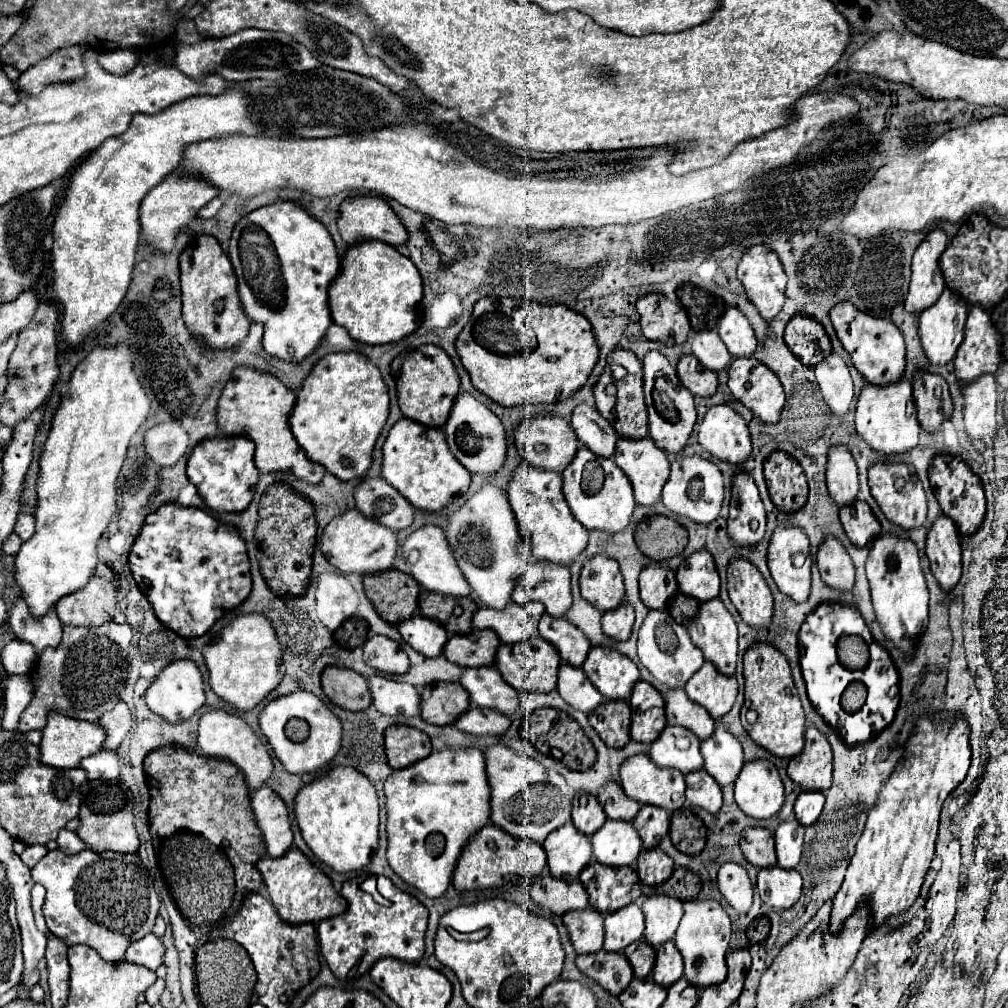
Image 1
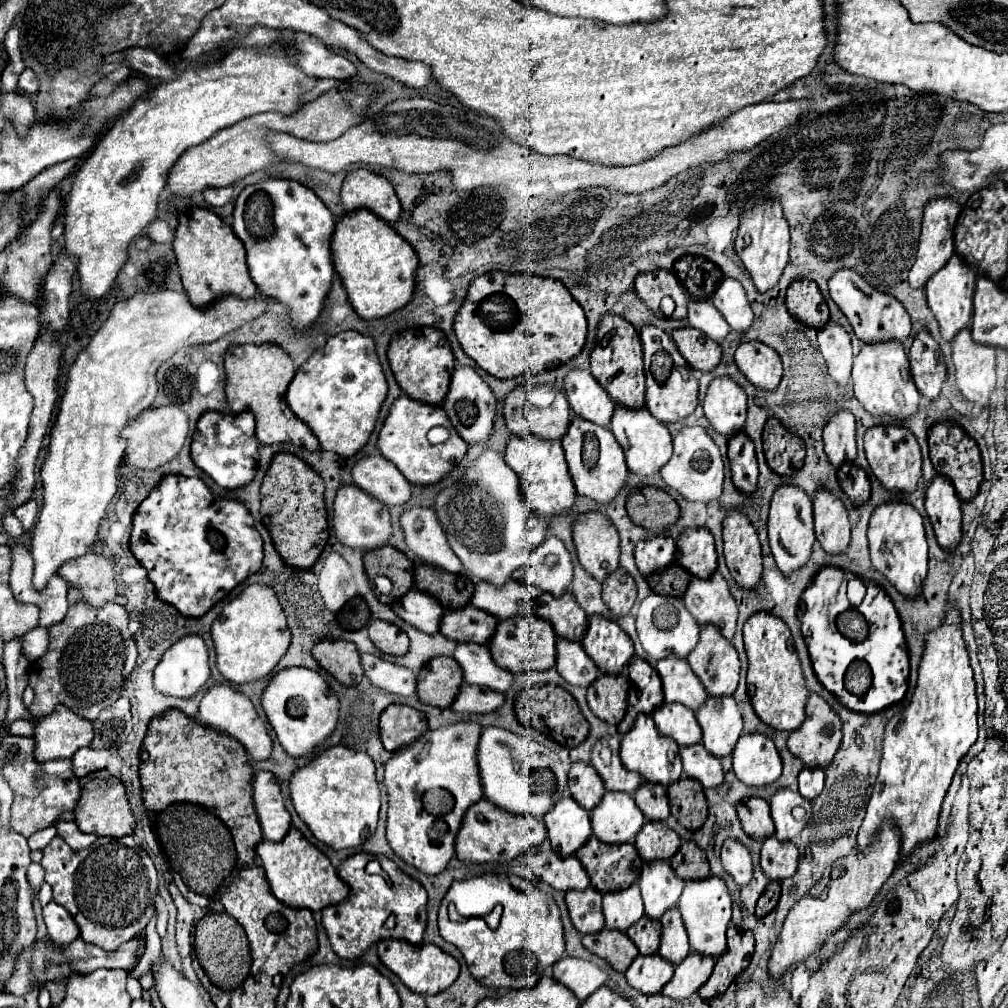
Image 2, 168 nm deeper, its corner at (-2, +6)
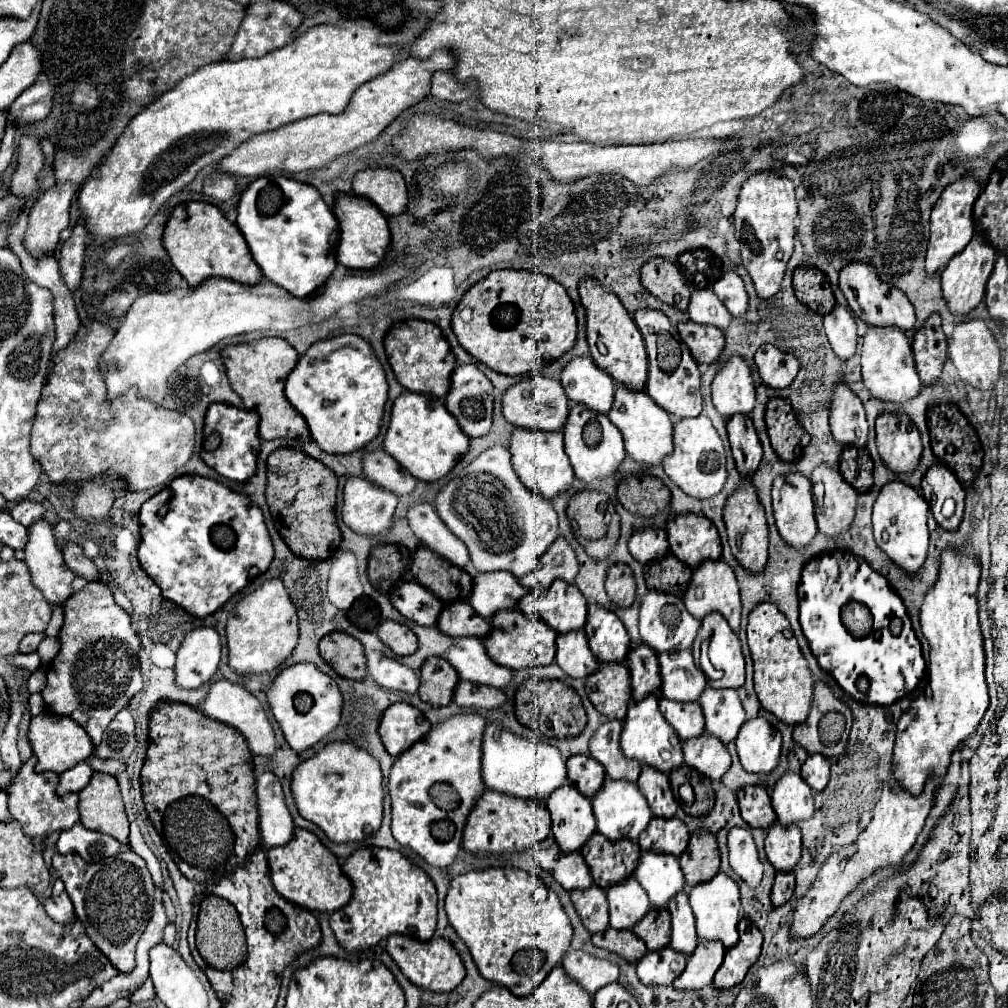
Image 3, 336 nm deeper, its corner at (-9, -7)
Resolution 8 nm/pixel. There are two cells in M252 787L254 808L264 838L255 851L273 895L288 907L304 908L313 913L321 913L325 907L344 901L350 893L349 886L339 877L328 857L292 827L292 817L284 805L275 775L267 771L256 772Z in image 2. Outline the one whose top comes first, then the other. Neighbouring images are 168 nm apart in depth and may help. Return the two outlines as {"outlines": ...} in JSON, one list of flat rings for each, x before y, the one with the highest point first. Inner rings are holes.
{"outlines":[[[256,772,252,781,255,812,266,841,282,841,291,829,292,817,284,805,280,784,271,772]],[[291,826,282,841,264,840,255,851,271,892,288,907,321,913,325,907,344,901,350,893,349,886,339,877,338,870,335,870,328,857,309,843,295,827]]]}

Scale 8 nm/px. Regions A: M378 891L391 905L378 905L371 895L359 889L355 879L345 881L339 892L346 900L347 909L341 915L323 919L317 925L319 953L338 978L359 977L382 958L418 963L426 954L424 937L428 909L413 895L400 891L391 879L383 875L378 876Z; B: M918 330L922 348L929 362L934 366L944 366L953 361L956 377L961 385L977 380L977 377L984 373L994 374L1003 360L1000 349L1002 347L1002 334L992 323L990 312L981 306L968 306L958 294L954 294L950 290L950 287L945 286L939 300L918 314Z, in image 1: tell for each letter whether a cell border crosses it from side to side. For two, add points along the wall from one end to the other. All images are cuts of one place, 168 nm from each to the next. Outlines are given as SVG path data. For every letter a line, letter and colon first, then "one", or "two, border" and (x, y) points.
A: one
B: two, border (970, 306), (964, 325), (963, 338), (956, 348), (953, 360)

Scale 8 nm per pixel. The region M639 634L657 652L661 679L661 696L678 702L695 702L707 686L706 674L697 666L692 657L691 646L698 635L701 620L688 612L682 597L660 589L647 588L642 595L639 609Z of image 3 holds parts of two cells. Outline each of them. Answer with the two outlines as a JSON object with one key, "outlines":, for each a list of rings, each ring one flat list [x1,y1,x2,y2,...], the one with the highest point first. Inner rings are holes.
{"outlines":[[[647,588,642,595,639,609,639,634,641,642,645,642,654,652,691,649,698,635,701,620,688,612,682,597,660,589]],[[691,649,657,654,661,696,678,702,695,702,707,686,706,674,697,666]]]}

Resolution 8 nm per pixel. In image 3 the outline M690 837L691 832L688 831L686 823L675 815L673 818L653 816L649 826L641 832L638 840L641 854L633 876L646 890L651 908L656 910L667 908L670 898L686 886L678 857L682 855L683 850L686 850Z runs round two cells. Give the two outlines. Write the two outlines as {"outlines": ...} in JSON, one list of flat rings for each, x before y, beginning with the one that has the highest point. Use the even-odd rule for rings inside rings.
{"outlines":[[[674,815,673,818,653,816,649,826,641,832,638,844,641,850,656,853,682,855,690,841,691,832,686,823]],[[641,850,633,876,646,890,651,908,667,908,667,902,686,886,677,856]]]}

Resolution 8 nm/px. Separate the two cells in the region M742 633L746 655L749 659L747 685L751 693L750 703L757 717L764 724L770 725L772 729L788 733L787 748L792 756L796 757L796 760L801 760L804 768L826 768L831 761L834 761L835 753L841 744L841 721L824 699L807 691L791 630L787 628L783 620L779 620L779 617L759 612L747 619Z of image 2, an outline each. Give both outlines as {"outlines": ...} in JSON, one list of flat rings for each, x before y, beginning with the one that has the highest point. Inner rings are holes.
{"outlines":[[[759,612,747,619,742,633,749,659,747,685,751,693,750,703,757,717,776,731,784,731,788,734,797,731,805,722,810,693,805,687,804,673,802,673,791,630,783,620,779,620,779,617]],[[810,694,806,705,805,722,797,731,788,734,786,740,790,753,796,760,801,760,804,768,826,768,834,761,835,753,841,744,841,721,824,699,819,695]]]}

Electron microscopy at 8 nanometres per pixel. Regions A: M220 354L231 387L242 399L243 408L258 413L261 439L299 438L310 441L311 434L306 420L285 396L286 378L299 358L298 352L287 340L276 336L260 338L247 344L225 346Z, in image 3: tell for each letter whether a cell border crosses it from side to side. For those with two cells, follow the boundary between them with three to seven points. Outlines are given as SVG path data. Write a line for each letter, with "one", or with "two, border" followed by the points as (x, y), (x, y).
A: one

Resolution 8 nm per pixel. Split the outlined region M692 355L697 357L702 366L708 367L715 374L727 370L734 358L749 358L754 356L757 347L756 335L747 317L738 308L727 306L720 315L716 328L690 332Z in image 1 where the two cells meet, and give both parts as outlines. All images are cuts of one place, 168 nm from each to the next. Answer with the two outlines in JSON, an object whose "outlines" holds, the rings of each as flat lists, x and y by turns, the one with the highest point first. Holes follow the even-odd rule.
{"outlines":[[[727,306,726,311,720,315,716,328,733,359,754,356,756,335,751,323,738,308]],[[717,328,692,330,689,340,693,349,692,355,697,357,702,366,708,367,710,371,715,371,715,374,727,370,732,363,732,355,719,336]]]}

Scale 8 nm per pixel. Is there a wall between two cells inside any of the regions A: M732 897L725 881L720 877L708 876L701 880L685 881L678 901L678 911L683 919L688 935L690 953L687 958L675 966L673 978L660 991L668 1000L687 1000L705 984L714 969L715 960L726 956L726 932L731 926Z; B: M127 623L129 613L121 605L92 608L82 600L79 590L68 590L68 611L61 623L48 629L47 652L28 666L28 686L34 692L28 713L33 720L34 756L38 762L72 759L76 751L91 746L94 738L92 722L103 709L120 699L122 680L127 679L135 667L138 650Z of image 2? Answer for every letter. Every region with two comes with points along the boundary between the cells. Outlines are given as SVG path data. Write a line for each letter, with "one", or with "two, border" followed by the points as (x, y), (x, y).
A: two, border (690, 952), (693, 951), (698, 955), (709, 956), (714, 960)
B: two, border (33, 720), (46, 716), (57, 705), (63, 704), (91, 722)

